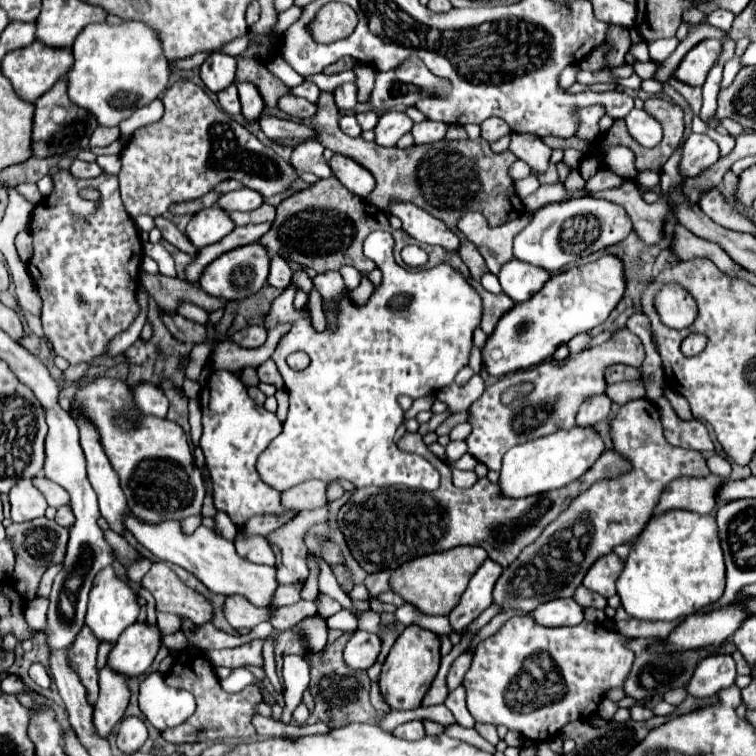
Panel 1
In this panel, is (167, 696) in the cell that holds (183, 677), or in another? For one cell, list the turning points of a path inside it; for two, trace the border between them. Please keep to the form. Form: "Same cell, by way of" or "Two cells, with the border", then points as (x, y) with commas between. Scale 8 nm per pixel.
Two cells, with the border (160, 732), (164, 731), (164, 729), (181, 725), (196, 710), (196, 702), (192, 693), (169, 686), (165, 682), (165, 675)

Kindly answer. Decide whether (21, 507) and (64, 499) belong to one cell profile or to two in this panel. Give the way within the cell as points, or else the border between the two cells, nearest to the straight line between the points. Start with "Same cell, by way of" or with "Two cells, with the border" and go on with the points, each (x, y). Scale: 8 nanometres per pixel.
Two cells, with the border (33, 480), (33, 484), (42, 492), (42, 495), (46, 498), (47, 504), (49, 506)

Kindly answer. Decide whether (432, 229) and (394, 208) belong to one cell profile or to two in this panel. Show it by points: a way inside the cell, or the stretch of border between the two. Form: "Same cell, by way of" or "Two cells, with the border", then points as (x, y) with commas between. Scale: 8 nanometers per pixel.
Same cell, by way of (413, 209)

